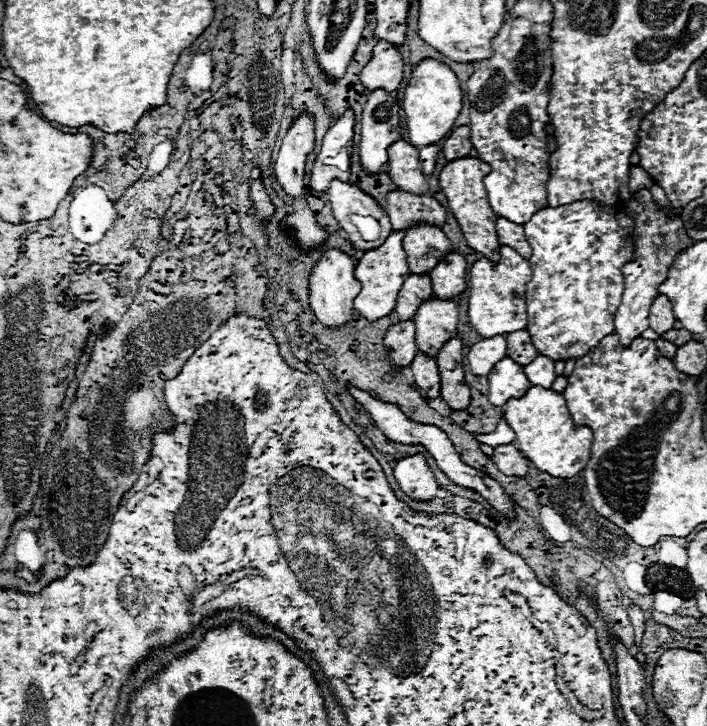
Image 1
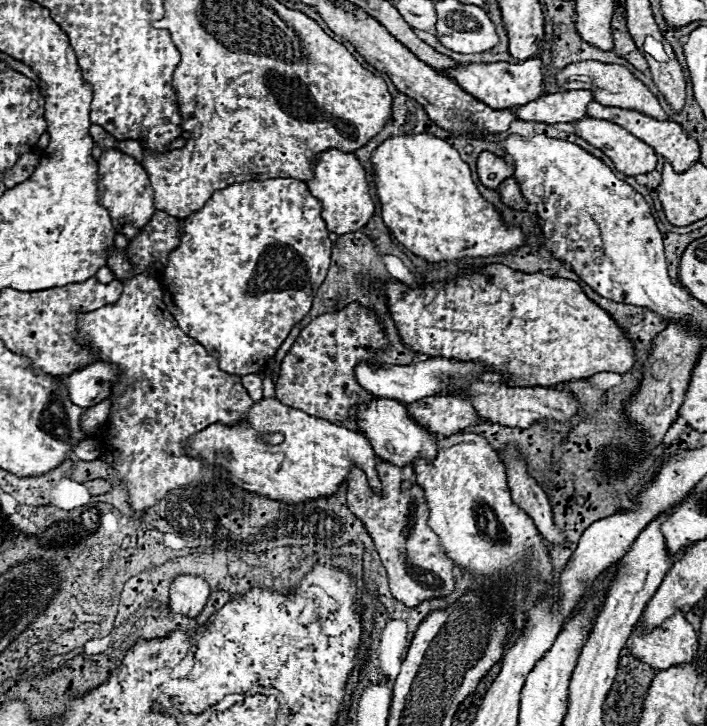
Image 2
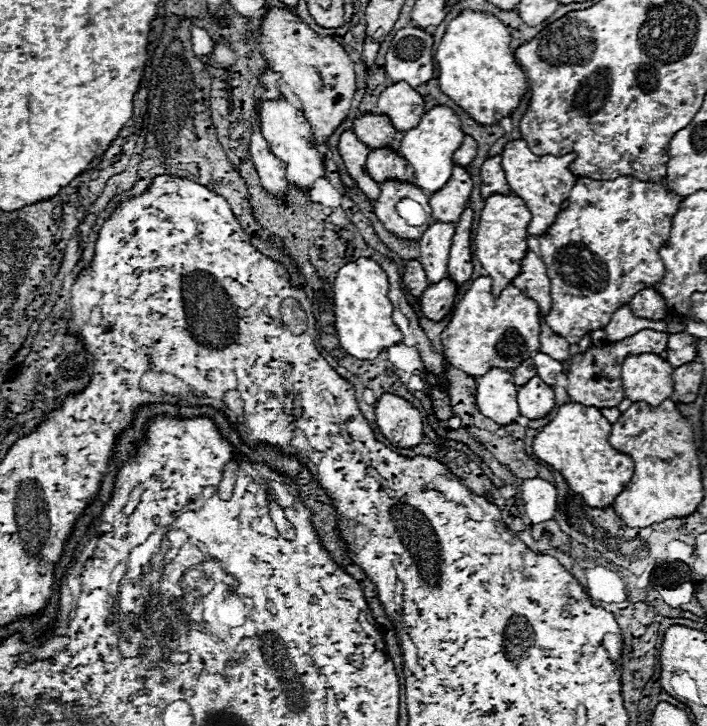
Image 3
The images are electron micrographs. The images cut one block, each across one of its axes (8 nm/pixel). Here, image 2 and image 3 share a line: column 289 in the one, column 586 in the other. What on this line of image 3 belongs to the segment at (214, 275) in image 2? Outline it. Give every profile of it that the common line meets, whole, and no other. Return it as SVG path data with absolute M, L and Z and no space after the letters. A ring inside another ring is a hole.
M620 176L616 180L576 180L576 186L568 196L568 208L560 210L554 224L538 236L540 258L546 264L552 296L552 306L544 316L544 322L552 332L564 336L568 344L578 344L582 336L602 330L620 306L630 304L636 292L654 288L664 278L664 262L660 260L658 250L668 242L672 218L676 216L680 202L682 198L666 190L660 182L644 182L636 176Z

